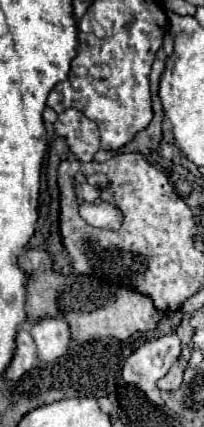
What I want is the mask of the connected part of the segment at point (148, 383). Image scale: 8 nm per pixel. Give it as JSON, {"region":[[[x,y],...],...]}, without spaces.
{"region":[[[175,333],[141,345],[123,365],[121,375],[125,383],[143,391],[153,405],[163,405],[157,381],[167,375],[171,365],[181,355],[181,349],[181,339]]]}

